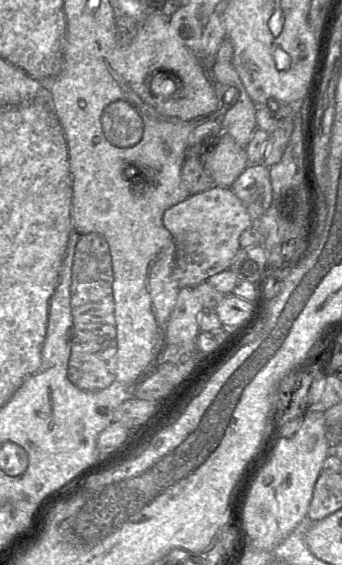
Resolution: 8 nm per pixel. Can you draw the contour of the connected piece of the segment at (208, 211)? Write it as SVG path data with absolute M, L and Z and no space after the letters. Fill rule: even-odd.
M218 185L191 194L185 201L170 207L162 221L176 245L172 276L179 288L194 288L229 269L240 250L240 235L252 226L249 213L232 189Z

